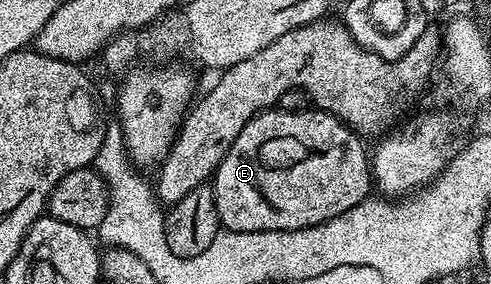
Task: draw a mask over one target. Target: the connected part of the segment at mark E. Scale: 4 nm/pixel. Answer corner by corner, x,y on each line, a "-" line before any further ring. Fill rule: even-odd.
265,110
258,112
253,120
246,122
246,126
242,126
238,138
234,138
234,142
230,146
226,158
222,158
222,162
216,168
210,181
212,197
216,203
216,213
218,214
221,225
229,232
285,232
286,230
313,228
330,218
338,218
338,214
346,214
346,210
358,206
358,202
369,199
371,192
368,191
373,191
374,188
370,156
367,151
364,153
364,144
365,141
357,136
352,129
346,127
337,116
332,116
328,112
319,110
305,110
300,112

